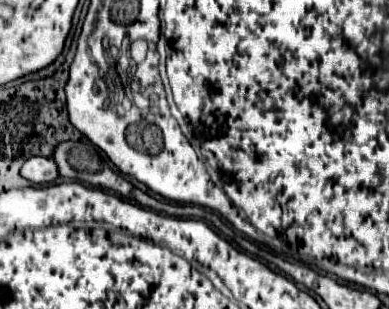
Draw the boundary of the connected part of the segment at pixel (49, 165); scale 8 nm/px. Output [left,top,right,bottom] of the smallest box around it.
[21,156,57,184]

